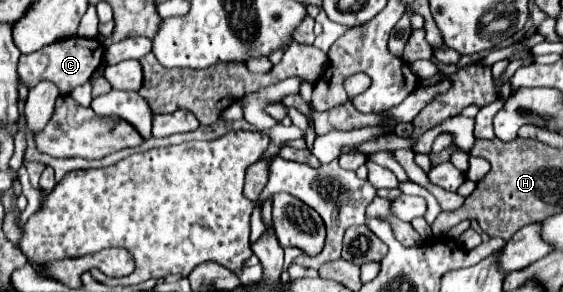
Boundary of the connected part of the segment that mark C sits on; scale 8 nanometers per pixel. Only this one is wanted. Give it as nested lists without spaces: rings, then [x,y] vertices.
[[[72,36],[60,42],[52,42],[48,46],[44,46],[42,50],[36,50],[32,54],[24,54],[20,56],[18,62],[18,74],[20,74],[20,84],[24,84],[26,88],[34,88],[38,82],[52,82],[58,86],[60,94],[66,96],[70,94],[76,86],[86,84],[94,70],[100,66],[104,56],[104,46],[98,42],[98,38],[80,38],[80,36]]]

